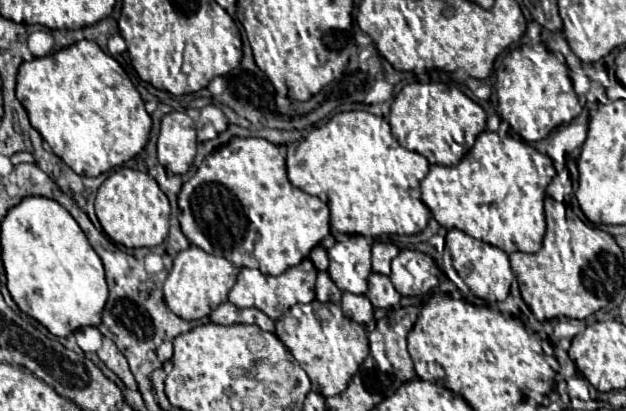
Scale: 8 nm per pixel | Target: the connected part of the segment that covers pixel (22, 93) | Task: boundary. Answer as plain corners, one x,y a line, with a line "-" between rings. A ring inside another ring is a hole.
82,39
66,49
56,51
54,55
22,63
18,71
16,95
26,107
32,127
40,131
52,151
78,175
98,177
100,173
106,173
136,157
148,143
152,121
144,109
140,93
118,61
106,55
94,41

